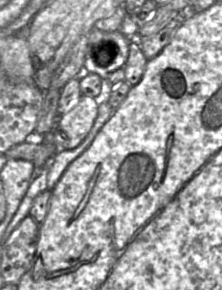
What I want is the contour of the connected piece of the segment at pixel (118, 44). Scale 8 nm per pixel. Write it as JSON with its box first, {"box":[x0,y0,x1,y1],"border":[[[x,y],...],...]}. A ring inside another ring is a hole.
{"box":[84,27,130,80],"border":[[[93,27],[85,54],[84,72],[95,73],[103,80],[124,65],[129,55],[130,41],[119,30],[104,32]]]}

